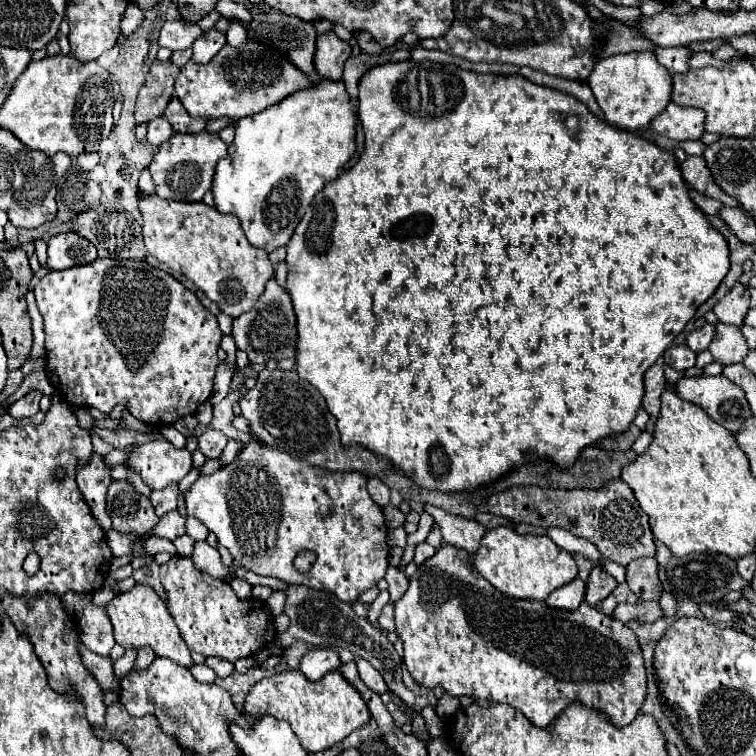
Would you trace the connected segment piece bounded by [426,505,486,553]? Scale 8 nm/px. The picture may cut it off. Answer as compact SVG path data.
M426 505L426 513L430 513L436 519L438 527L442 531L442 543L456 545L460 549L466 549L468 553L474 553L478 549L480 539L486 533L484 525L480 525L474 519L452 515L434 505Z

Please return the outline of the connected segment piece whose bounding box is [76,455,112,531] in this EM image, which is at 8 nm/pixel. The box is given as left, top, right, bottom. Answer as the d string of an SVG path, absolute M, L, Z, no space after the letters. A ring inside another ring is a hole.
M92 455L86 465L78 469L78 487L82 491L82 497L86 505L90 507L92 517L98 521L98 525L104 531L110 531L112 521L106 513L106 491L110 485L110 467L106 469L100 455Z

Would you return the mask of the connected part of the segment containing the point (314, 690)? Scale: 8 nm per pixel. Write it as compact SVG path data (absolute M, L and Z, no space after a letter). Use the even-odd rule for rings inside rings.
M300 671L276 673L270 679L258 681L244 701L244 711L250 717L260 719L260 715L272 715L290 723L292 731L300 737L300 743L310 753L330 749L336 743L342 743L352 731L364 727L370 721L370 711L362 701L360 693L348 685L340 671L330 671L318 681L308 681Z

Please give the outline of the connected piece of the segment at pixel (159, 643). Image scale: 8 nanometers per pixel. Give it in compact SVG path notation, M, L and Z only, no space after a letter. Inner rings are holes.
M140 583L134 585L134 589L114 597L114 601L110 601L106 605L106 613L112 623L114 639L118 645L122 645L124 649L152 647L152 651L158 657L168 657L182 667L192 667L194 661L190 657L190 649L186 647L184 639L180 637L178 625L174 623L174 619L170 617L170 613L166 609L168 609L166 603L154 593L154 589L148 585L140 585Z

